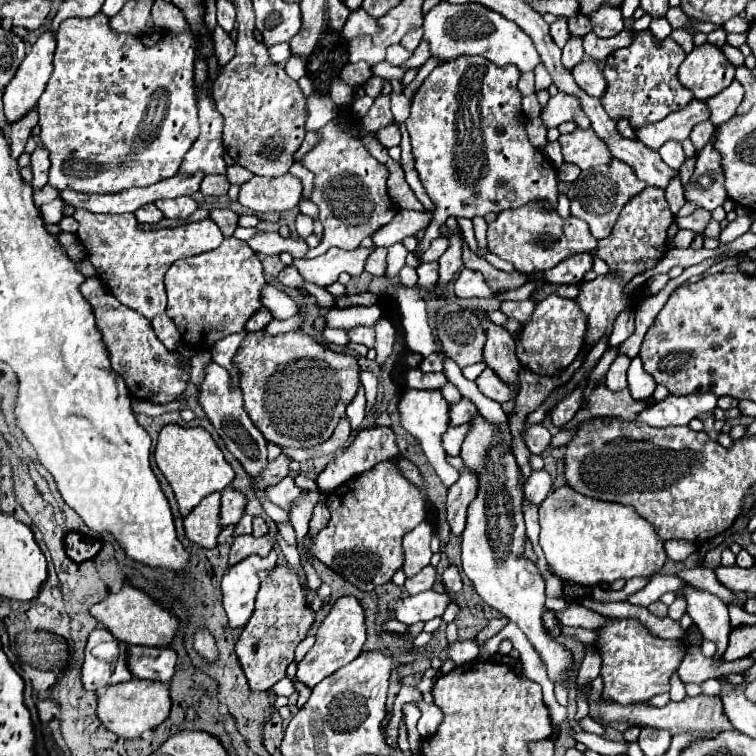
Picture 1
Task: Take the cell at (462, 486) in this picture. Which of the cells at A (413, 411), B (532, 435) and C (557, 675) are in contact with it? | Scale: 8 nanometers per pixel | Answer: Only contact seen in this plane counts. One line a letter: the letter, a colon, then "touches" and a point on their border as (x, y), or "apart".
A: touches (453, 468)
B: apart
C: touches (477, 489)

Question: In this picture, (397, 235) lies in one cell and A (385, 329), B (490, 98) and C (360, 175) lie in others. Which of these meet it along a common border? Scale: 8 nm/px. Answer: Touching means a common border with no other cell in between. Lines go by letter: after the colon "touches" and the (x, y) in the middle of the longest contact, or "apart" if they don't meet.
A: apart
B: touches (430, 220)
C: touches (385, 224)

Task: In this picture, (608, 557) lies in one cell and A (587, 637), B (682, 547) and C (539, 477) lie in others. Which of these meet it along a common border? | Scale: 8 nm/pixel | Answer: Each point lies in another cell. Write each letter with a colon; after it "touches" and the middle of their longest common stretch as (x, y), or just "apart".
A: apart
B: touches (665, 551)
C: touches (545, 497)

